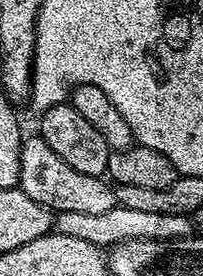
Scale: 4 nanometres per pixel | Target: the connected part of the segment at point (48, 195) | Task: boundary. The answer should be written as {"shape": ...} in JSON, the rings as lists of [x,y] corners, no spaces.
{"shape":[[[41,136],[23,137],[20,148],[20,176],[16,180],[17,189],[23,190],[36,204],[48,207],[51,212],[108,212],[108,208],[118,205],[114,186],[105,177],[84,176],[76,168],[68,168]]]}

